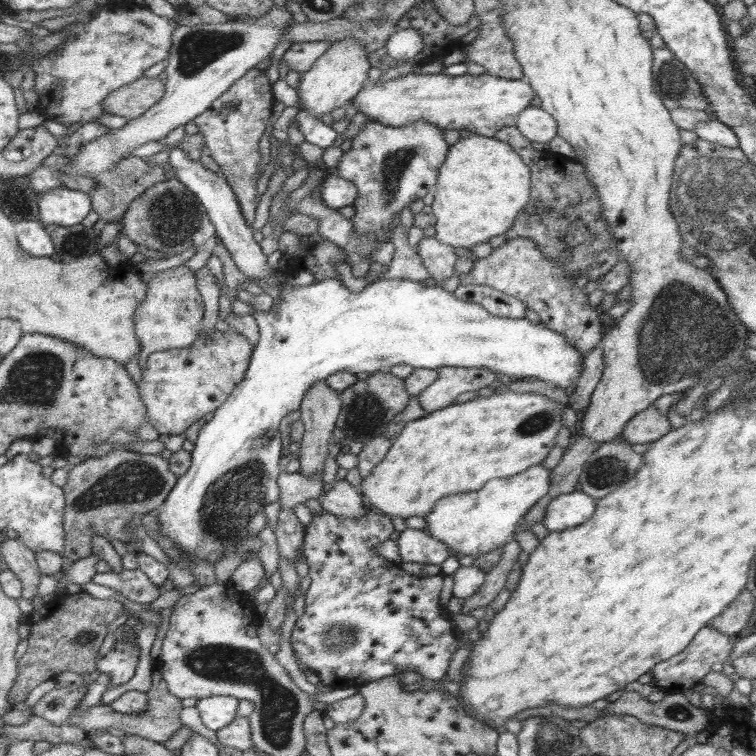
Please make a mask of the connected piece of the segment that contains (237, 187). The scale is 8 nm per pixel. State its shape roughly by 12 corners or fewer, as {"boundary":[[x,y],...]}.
{"boundary":[[252,67],[194,118],[246,224],[259,204],[260,140],[273,113]]}

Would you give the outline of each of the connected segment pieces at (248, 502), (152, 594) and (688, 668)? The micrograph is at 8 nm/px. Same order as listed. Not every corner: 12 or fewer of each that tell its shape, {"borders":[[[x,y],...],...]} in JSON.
{"borders":[[[278,285],[158,511],[213,564],[279,499],[280,420],[332,373],[482,367],[569,392],[580,352],[441,286]],[[138,568],[98,573],[94,581],[143,605],[161,594]],[[702,628],[689,646],[652,670],[654,686],[687,691],[727,662],[728,636]]]}

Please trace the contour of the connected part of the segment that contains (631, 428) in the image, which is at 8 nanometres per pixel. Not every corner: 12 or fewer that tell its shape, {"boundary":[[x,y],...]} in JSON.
{"boundary":[[651,405],[626,423],[621,439],[648,444],[670,429]]}

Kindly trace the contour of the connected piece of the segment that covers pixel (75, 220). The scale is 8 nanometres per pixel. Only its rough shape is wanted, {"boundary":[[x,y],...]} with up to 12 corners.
{"boundary":[[65,187],[37,200],[43,224],[71,227],[92,210],[88,194]]}

